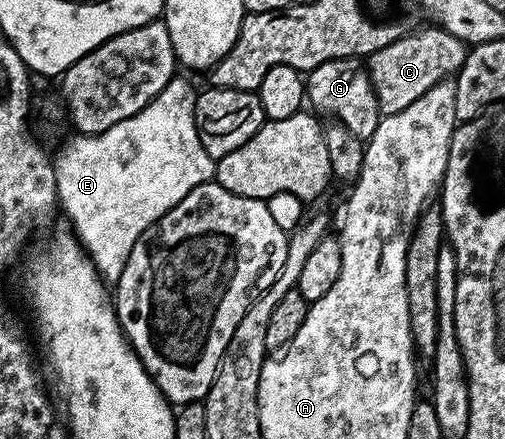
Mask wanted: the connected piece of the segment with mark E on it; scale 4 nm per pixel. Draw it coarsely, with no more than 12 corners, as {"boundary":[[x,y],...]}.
{"boundary":[[174,77],[53,159],[60,210],[116,284],[135,241],[214,178]]}

